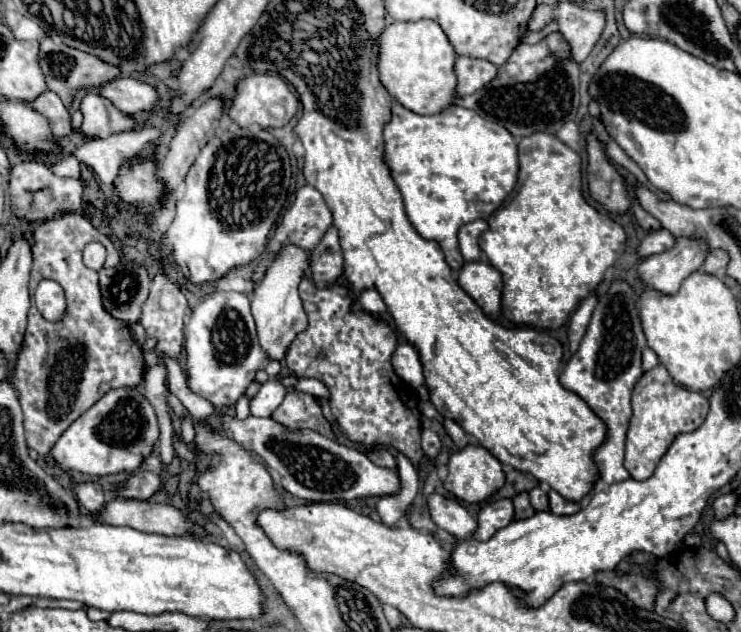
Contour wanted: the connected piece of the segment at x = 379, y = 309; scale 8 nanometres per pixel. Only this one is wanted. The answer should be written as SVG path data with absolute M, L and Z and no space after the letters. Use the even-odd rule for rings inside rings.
M365 290L365 292L359 296L359 302L361 302L363 310L369 312L369 314L373 314L373 316L383 316L383 314L387 312L385 302L381 300L379 292L375 292L375 290Z

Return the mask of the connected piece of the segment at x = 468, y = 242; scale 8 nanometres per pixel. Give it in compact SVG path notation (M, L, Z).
M479 218L475 222L469 222L459 228L459 250L467 262L481 260L481 248L479 248L479 236L489 228L487 220Z

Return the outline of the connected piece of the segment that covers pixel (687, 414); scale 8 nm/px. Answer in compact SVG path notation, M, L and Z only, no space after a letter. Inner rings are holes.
M661 364L645 372L641 380L635 384L631 406L633 414L625 442L625 468L635 480L647 480L653 474L657 462L671 446L673 438L677 434L693 432L695 428L699 428L709 412L709 400L701 392L691 392L683 386L677 386L665 370L665 366Z

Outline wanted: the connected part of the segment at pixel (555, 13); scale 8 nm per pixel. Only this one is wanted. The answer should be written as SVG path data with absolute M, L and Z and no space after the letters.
M559 2L551 6L539 4L529 20L529 30L537 30L537 24L539 28L545 26L553 18L559 24L563 40L571 46L573 60L583 62L603 32L605 14L595 10L583 10L573 2Z

